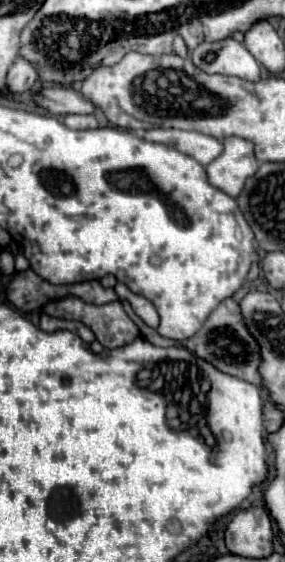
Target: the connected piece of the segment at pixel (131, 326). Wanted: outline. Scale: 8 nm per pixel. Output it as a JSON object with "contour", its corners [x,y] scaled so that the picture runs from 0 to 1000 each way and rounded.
{"contour":[[[232,530],[218,534],[218,541],[211,537],[168,541],[154,555],[288,569],[337,594],[337,605],[365,619],[442,616],[491,598],[477,577],[449,566],[421,534],[358,541],[358,544],[309,544],[274,530]]]}

